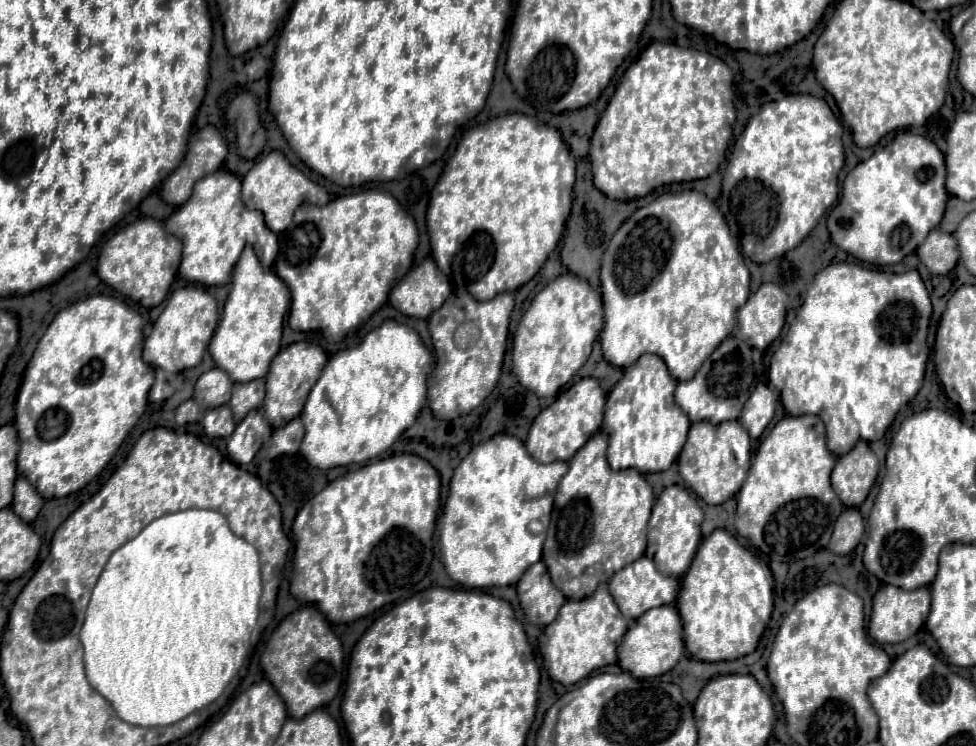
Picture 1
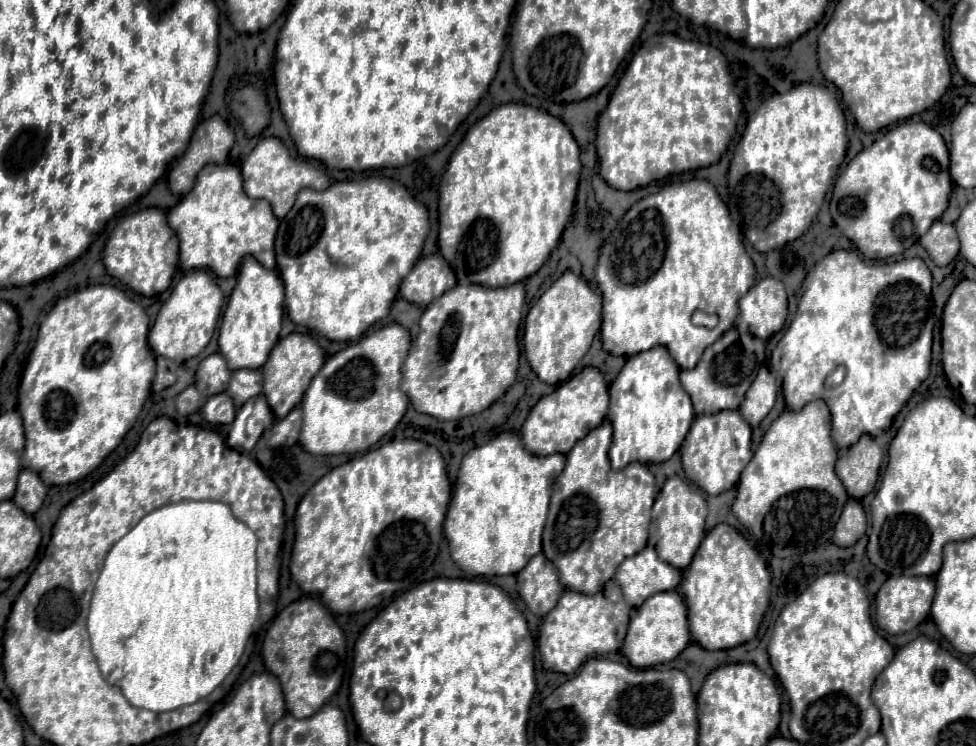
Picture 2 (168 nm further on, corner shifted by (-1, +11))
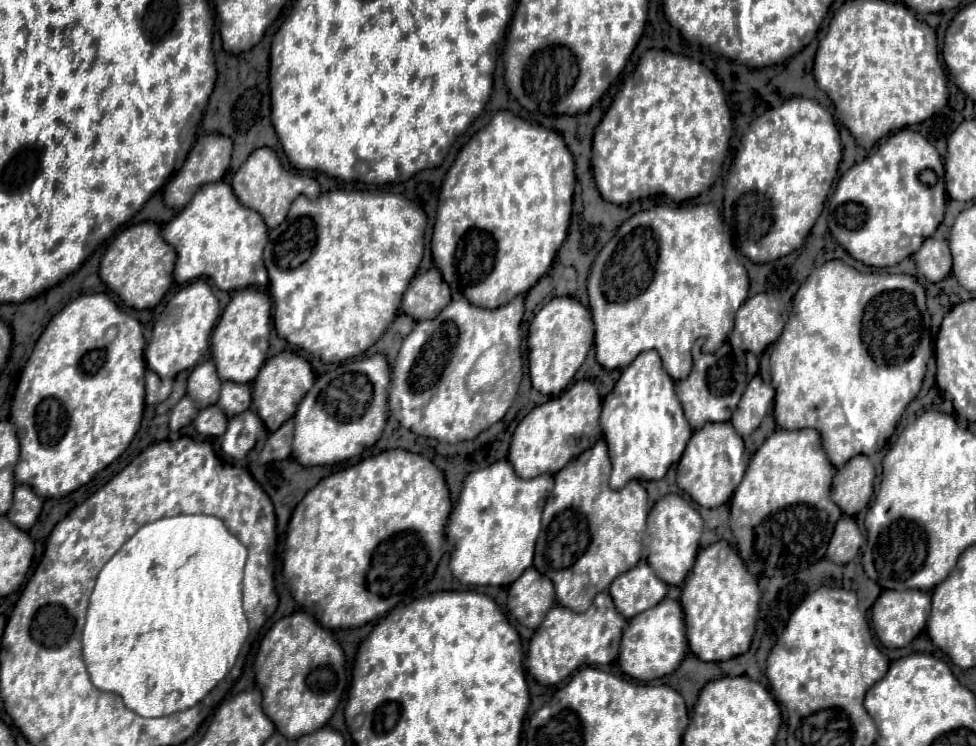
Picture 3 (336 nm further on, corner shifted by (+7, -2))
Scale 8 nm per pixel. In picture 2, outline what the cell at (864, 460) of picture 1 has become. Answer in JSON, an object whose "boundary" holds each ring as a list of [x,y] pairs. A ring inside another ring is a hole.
{"boundary":[[[862,435],[836,463],[836,473],[842,479],[848,495],[852,499],[862,499],[868,495],[880,473],[882,449],[870,435]]]}

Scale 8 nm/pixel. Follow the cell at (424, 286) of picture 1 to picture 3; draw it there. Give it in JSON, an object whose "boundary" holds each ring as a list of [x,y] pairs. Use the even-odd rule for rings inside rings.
{"boundary":[[[430,268],[424,274],[416,274],[402,296],[400,312],[414,320],[430,320],[450,302],[448,284],[440,278],[438,268]]]}

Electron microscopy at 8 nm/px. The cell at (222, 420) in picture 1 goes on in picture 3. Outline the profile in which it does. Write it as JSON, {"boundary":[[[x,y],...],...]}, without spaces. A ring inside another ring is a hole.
{"boundary":[[[214,404],[200,410],[200,414],[194,420],[194,426],[202,436],[222,436],[226,432],[226,422],[228,420],[224,410],[218,404]]]}

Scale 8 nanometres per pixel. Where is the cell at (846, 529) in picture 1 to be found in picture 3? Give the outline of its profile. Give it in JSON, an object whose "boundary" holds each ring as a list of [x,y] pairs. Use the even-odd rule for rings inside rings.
{"boundary":[[[844,514],[840,522],[836,522],[832,542],[828,544],[828,550],[826,550],[826,558],[836,564],[848,564],[858,554],[860,544],[862,544],[862,534],[854,518]]]}

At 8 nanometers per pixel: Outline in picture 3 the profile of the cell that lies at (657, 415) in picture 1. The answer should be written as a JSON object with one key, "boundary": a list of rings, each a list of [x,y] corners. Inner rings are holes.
{"boundary":[[[656,350],[642,352],[624,368],[614,390],[604,398],[600,416],[602,433],[608,442],[612,462],[610,486],[622,488],[628,480],[660,480],[676,464],[692,436],[682,406],[674,392],[674,380],[662,368]]]}

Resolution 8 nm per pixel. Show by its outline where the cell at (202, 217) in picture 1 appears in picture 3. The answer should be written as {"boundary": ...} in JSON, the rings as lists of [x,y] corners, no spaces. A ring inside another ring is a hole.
{"boundary":[[[228,182],[204,184],[190,204],[162,228],[162,238],[172,244],[178,254],[174,266],[177,284],[204,276],[220,290],[238,290],[246,286],[265,288],[268,285],[267,270],[262,262],[262,250],[269,241],[268,228],[256,210],[244,208],[238,202]]]}

